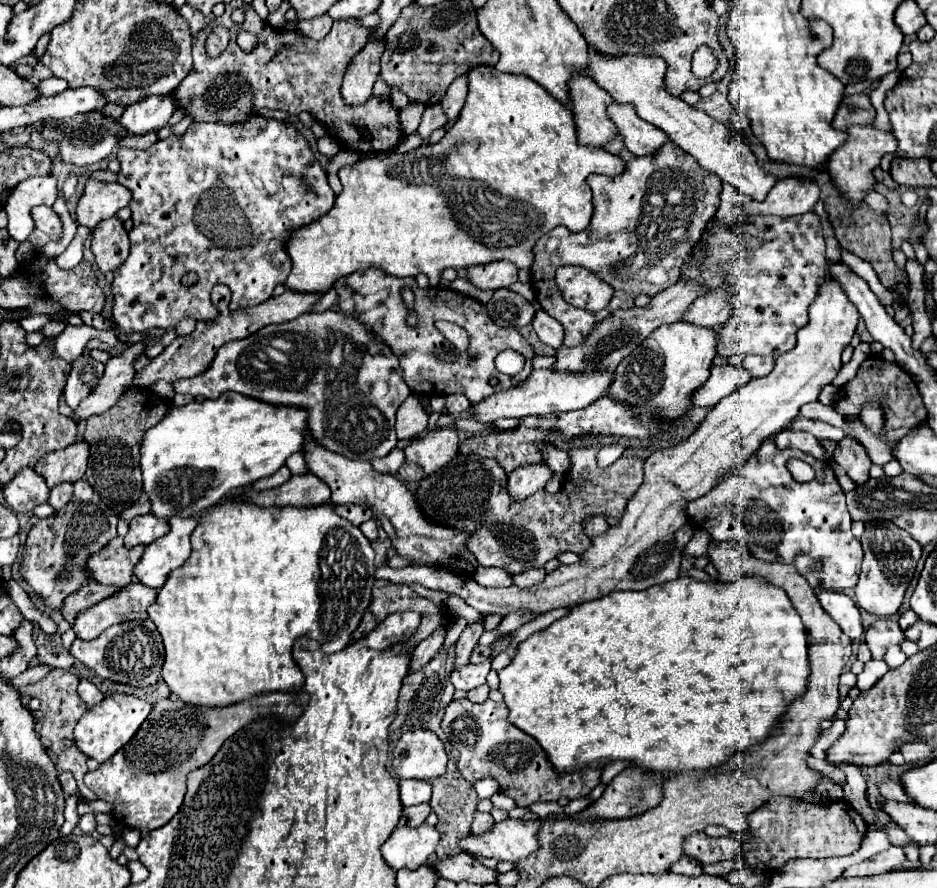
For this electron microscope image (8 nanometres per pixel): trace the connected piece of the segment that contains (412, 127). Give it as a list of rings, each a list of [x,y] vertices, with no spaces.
[[[416,102],[404,106],[404,110],[400,112],[400,126],[402,126],[404,136],[410,136],[410,134],[416,132],[416,128],[418,128],[418,124],[422,120],[424,108],[426,108],[424,104],[416,104]]]

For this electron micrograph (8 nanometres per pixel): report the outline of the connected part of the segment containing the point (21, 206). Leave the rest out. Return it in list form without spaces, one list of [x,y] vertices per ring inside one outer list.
[[[52,174],[50,176],[34,176],[34,178],[20,182],[12,190],[12,194],[4,206],[4,210],[8,214],[10,236],[14,236],[16,242],[28,240],[28,236],[34,230],[30,210],[38,204],[52,206],[56,196],[58,196],[58,188],[56,188],[56,178]]]

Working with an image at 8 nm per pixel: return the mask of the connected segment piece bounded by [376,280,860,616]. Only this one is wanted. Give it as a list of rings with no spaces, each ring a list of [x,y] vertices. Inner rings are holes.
[[[824,282],[820,286],[820,296],[810,306],[810,322],[798,332],[796,348],[780,354],[770,374],[752,378],[744,388],[720,400],[686,442],[680,442],[676,448],[656,450],[644,462],[646,476],[642,486],[628,502],[618,526],[610,526],[604,536],[592,540],[588,552],[582,554],[584,564],[562,566],[546,574],[546,580],[530,590],[522,590],[518,586],[484,588],[472,576],[456,576],[444,568],[422,566],[400,570],[380,566],[376,570],[376,578],[398,584],[422,584],[432,590],[456,594],[478,612],[498,612],[504,616],[520,608],[544,614],[560,606],[574,606],[602,598],[612,590],[646,590],[654,584],[678,578],[682,552],[672,542],[674,532],[686,522],[686,502],[704,496],[716,480],[728,472],[728,468],[740,466],[752,452],[756,452],[764,438],[784,430],[786,424],[798,416],[802,404],[818,400],[822,386],[830,384],[842,366],[840,354],[842,348],[850,344],[858,318],[858,310],[840,290],[838,282]]]

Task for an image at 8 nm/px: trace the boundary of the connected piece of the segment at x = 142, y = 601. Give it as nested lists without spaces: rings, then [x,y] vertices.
[[[132,582],[128,584],[128,588],[122,588],[114,596],[80,612],[72,630],[78,638],[92,640],[112,624],[126,620],[144,620],[148,618],[146,608],[156,600],[156,594],[158,590],[148,588],[140,582]]]

